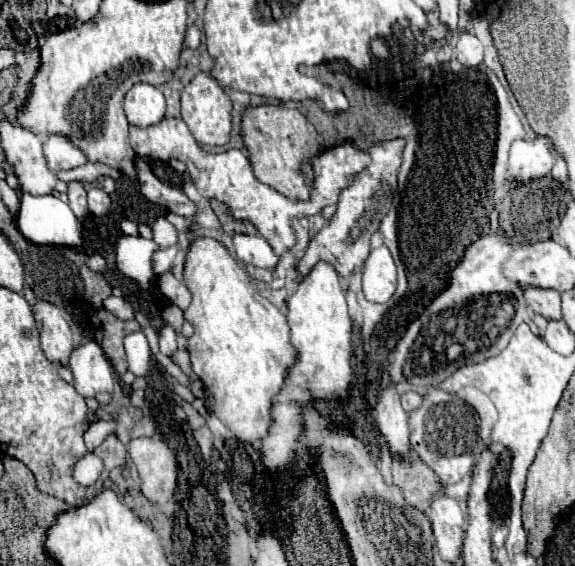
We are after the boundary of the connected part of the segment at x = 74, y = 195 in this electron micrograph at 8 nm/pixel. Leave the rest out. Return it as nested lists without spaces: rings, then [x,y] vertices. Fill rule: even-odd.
[[[70,181],[66,195],[68,195],[68,205],[76,213],[76,217],[88,213],[88,207],[86,207],[86,189],[82,187],[80,181]]]

